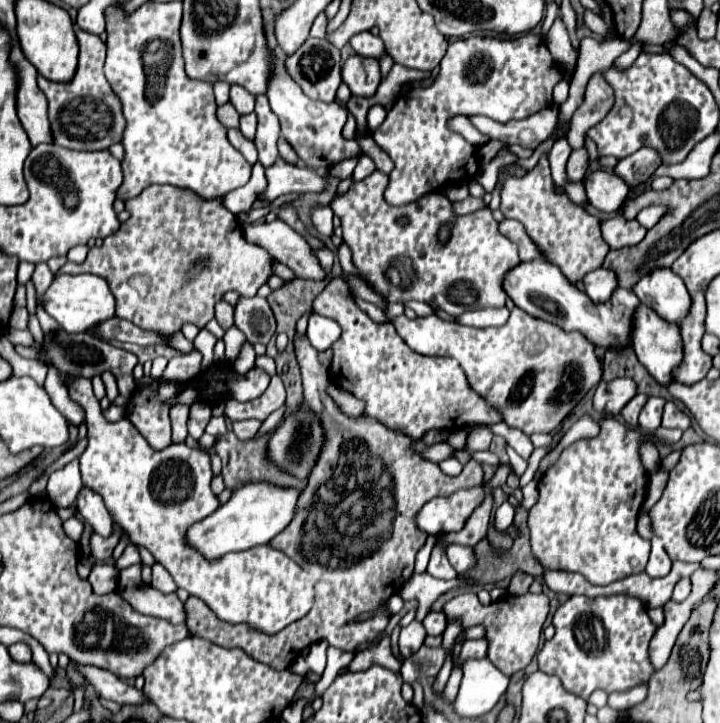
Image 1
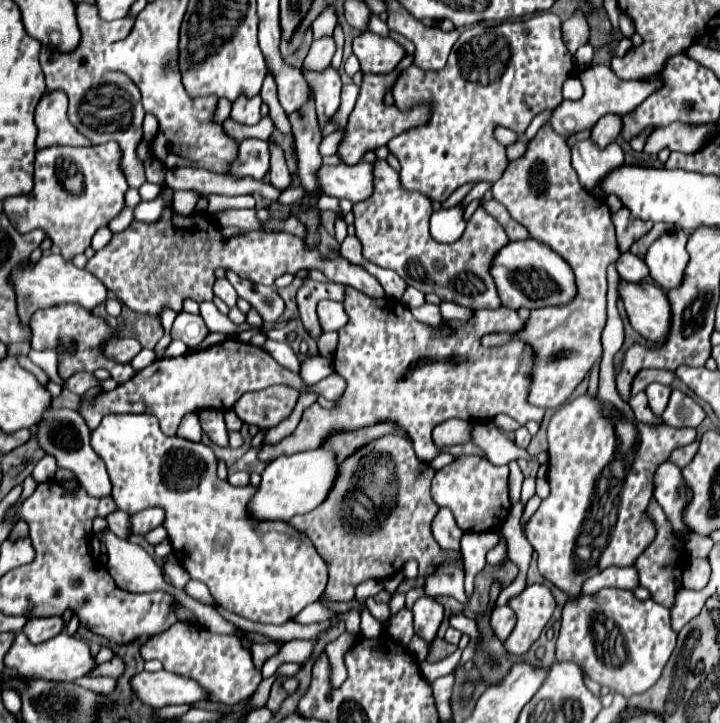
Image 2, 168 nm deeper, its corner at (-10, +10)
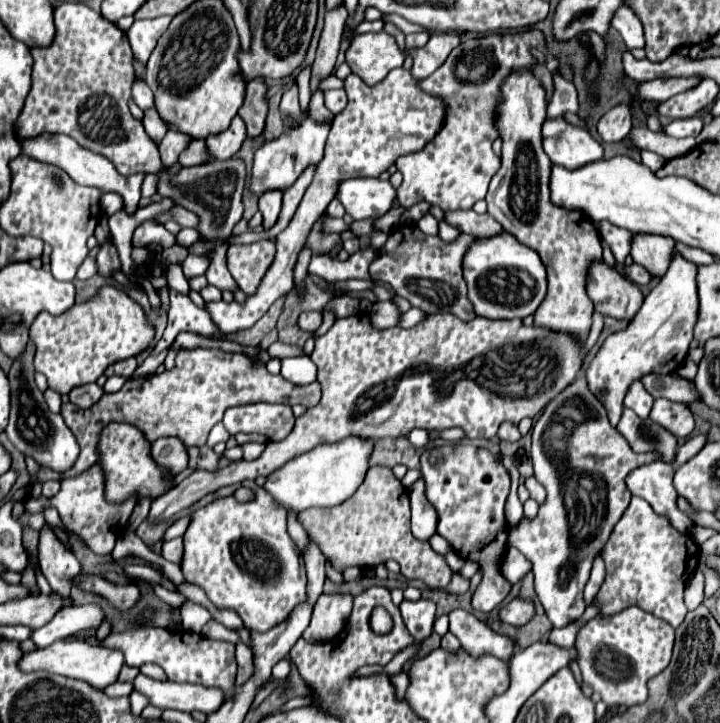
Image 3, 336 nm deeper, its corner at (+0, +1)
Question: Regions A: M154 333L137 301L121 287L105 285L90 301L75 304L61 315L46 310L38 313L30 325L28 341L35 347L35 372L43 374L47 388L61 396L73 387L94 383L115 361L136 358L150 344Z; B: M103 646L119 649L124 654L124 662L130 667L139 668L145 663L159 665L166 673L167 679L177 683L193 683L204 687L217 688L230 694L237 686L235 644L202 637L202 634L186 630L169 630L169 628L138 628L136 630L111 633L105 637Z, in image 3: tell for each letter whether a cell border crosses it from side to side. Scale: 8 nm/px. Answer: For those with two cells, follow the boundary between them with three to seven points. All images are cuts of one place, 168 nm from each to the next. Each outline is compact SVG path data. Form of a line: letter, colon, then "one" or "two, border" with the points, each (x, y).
A: one
B: one

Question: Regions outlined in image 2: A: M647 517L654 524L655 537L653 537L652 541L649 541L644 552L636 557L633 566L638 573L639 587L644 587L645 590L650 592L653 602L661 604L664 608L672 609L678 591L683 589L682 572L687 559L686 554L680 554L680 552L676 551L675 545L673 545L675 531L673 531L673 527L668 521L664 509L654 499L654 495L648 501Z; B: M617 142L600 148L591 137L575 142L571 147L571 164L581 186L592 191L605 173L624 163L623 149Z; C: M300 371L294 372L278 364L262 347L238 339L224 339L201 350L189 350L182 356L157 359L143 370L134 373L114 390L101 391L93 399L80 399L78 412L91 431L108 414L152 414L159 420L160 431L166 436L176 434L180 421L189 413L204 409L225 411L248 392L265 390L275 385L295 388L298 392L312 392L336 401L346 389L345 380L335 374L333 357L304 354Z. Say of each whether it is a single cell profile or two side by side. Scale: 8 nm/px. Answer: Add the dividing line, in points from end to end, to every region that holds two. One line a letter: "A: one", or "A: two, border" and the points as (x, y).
A: one
B: one
C: two, border (299, 372), (301, 379), (306, 384), (313, 384), (333, 372)

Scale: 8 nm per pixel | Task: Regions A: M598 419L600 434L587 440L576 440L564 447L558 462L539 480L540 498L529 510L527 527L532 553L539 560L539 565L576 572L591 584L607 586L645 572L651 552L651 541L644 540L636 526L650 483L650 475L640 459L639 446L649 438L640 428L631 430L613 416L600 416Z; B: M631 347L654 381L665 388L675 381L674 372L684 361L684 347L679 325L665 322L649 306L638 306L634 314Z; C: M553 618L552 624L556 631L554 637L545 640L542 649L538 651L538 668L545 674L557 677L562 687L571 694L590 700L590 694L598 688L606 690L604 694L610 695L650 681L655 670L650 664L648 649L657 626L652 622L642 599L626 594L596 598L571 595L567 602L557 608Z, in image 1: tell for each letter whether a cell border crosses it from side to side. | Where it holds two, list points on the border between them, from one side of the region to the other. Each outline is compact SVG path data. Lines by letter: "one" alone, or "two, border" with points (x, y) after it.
A: one
B: one
C: one

